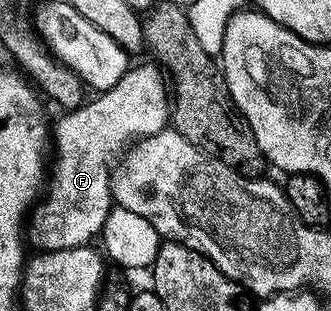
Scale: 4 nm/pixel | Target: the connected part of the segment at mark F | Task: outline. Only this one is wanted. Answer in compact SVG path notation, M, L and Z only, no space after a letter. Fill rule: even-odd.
M147 63L148 65L140 65L137 67L129 67L126 71L126 75L122 75L122 79L118 79L118 83L114 83L114 87L97 92L96 97L92 102L89 100L87 103L81 104L79 109L73 109L63 114L64 118L61 119L57 125L54 125L54 153L56 149L56 166L51 166L50 169L50 185L52 181L52 190L43 194L42 200L31 210L30 220L26 225L26 237L29 242L32 241L37 246L35 247L40 251L55 251L58 249L69 249L70 247L78 247L79 245L92 245L93 242L103 234L104 224L106 223L106 215L114 208L114 202L112 200L112 178L110 176L110 170L113 168L114 162L129 148L131 139L139 139L142 137L149 137L155 133L160 133L170 125L170 89L166 84L166 77L163 72L155 64Z

